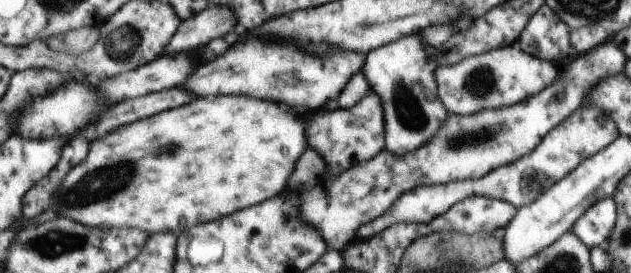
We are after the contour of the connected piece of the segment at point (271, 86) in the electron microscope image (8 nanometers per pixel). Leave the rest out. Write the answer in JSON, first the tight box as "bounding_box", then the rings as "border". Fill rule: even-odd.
{"bounding_box":[181,37,366,109],"border":[[[254,37],[242,39],[230,53],[204,63],[181,89],[194,93],[196,97],[216,97],[216,95],[252,95],[262,99],[286,101],[298,109],[320,109],[326,101],[336,99],[348,79],[358,71],[363,73],[366,53],[336,53],[324,59],[302,53],[294,45],[286,43],[266,43]]]}

